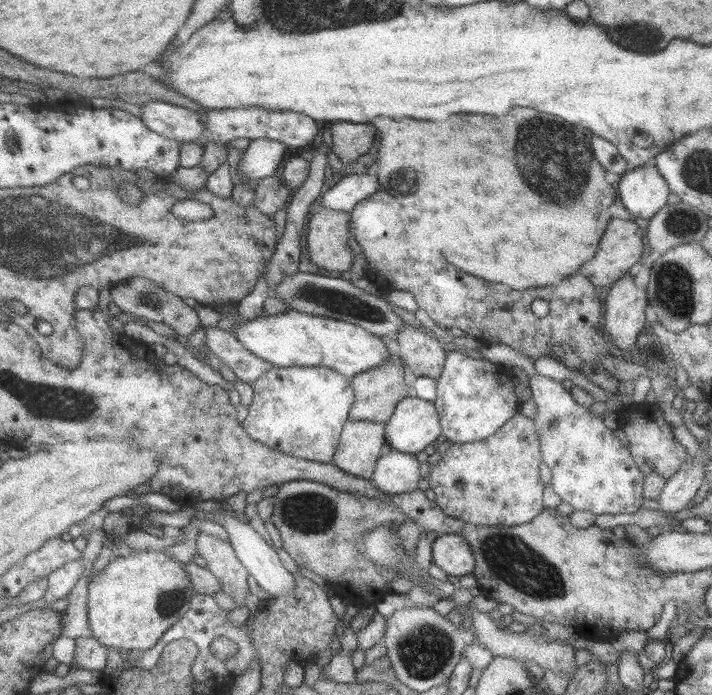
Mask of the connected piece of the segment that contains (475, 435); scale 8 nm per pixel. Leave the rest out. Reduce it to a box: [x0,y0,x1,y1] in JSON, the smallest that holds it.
[433,349,517,443]

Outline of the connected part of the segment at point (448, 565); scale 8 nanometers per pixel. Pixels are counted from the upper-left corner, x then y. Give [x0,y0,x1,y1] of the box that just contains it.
[431,534,474,580]

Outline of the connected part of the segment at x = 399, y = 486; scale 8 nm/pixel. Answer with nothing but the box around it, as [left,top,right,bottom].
[374,449,419,494]

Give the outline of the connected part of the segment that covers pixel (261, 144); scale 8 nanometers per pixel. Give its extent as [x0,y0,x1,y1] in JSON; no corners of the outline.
[240,138,287,181]

